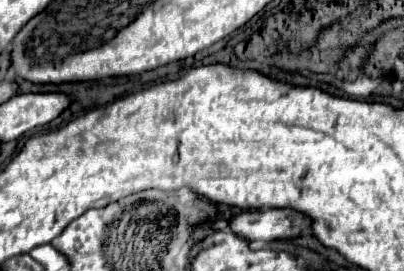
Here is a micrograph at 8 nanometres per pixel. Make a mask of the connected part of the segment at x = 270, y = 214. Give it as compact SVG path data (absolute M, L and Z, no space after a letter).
M265 209L265 211L245 211L237 217L231 219L231 229L237 235L243 235L251 241L275 241L275 239L283 239L283 237L299 237L303 231L309 231L311 227L311 217L293 211L293 209Z

